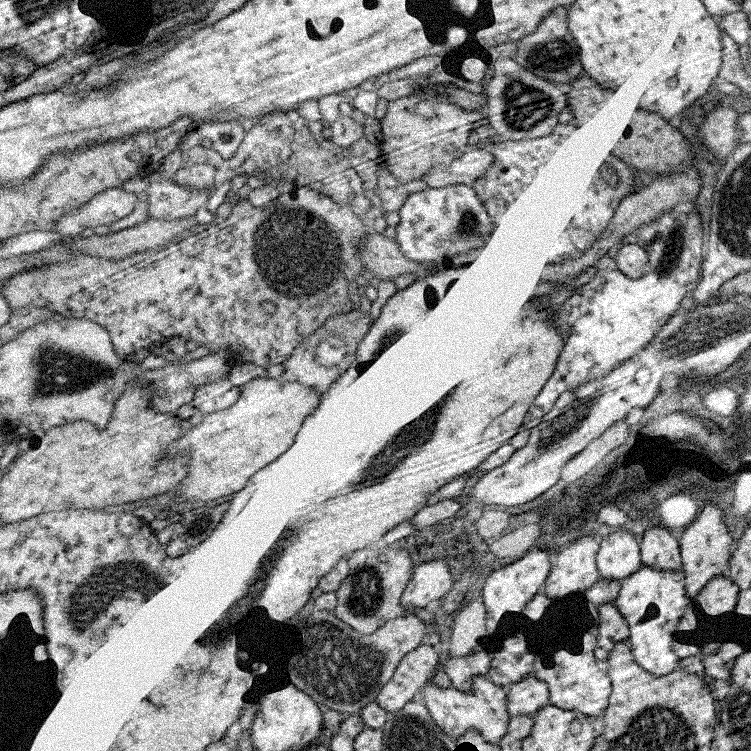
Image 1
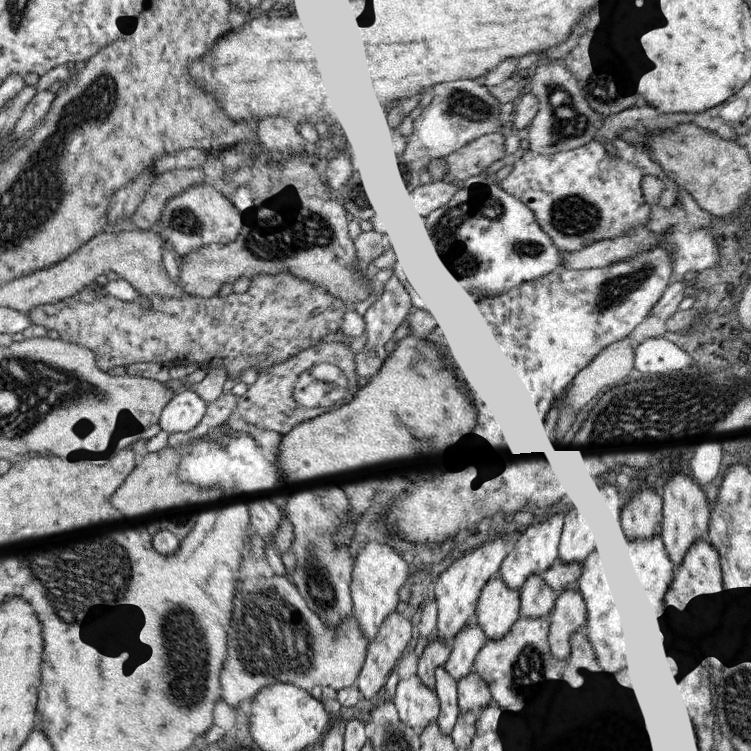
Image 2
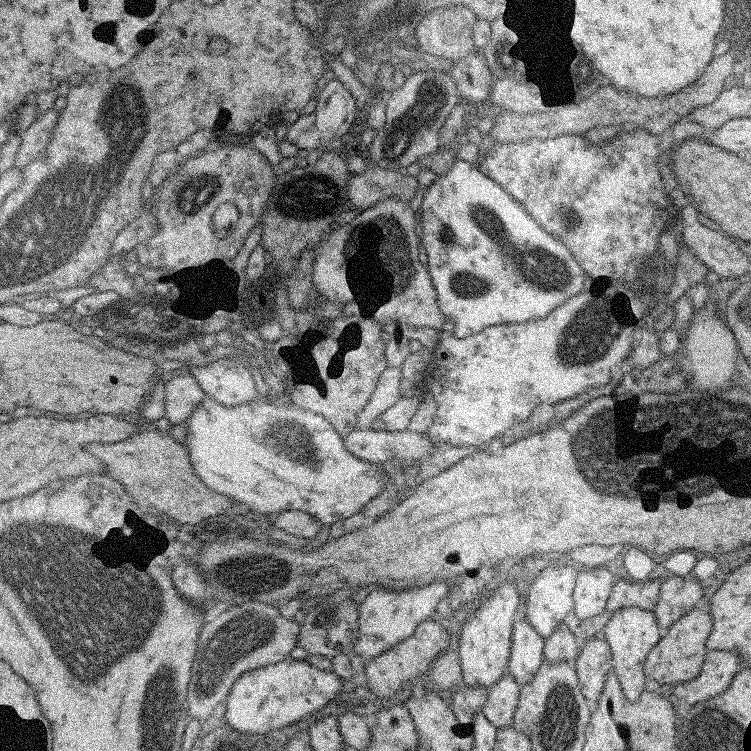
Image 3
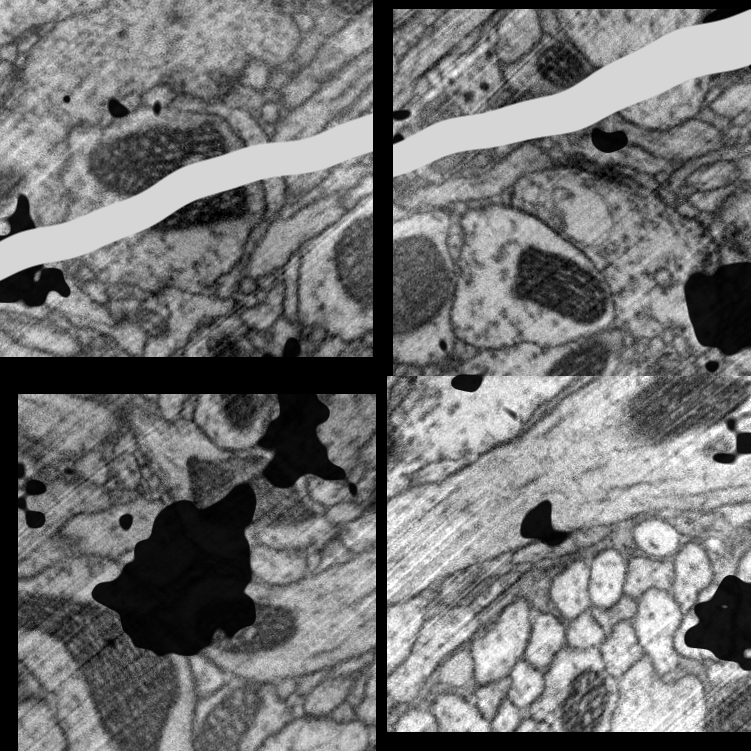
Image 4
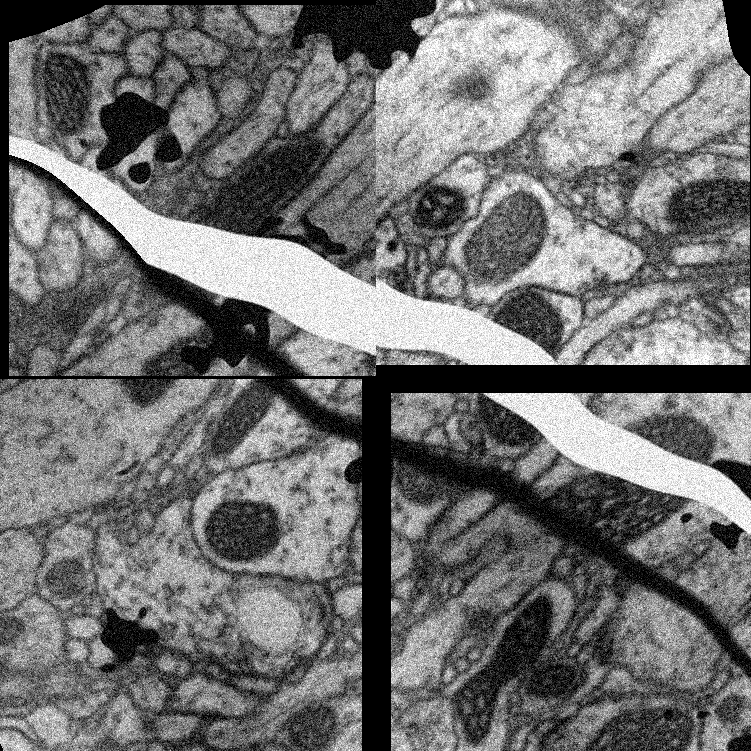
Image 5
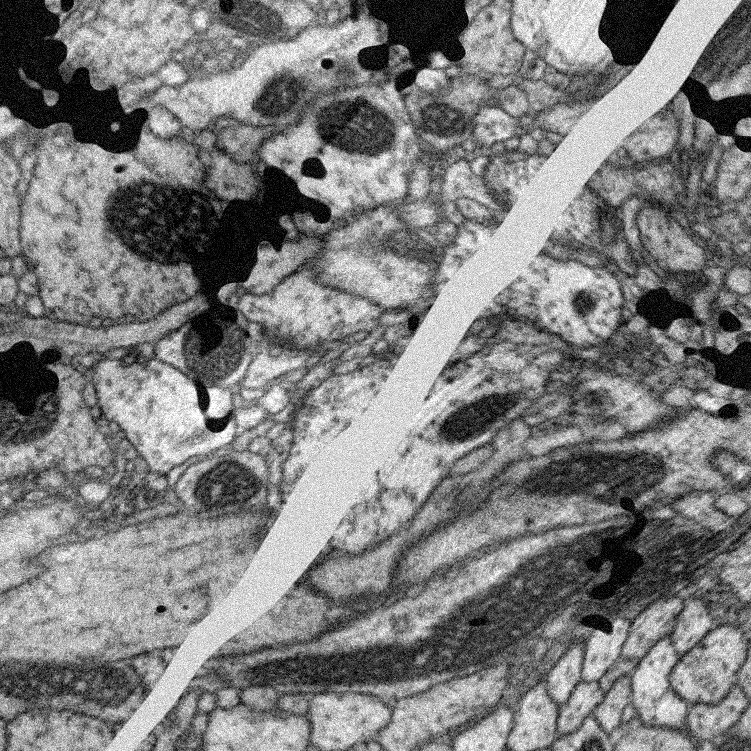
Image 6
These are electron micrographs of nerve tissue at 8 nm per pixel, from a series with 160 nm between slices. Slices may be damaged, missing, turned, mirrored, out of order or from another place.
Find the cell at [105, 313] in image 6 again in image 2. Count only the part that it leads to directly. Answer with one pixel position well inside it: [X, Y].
[208, 216]

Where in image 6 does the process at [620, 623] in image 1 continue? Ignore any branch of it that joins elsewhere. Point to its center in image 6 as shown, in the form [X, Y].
[609, 709]

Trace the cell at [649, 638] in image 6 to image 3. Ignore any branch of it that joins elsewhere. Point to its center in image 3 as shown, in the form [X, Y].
[626, 595]

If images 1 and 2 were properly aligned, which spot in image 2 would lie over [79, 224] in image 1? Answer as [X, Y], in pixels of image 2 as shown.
[70, 247]

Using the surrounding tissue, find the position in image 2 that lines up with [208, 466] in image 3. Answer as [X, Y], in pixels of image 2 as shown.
[171, 481]

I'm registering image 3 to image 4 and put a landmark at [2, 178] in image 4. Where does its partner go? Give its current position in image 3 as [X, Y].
[38, 233]

